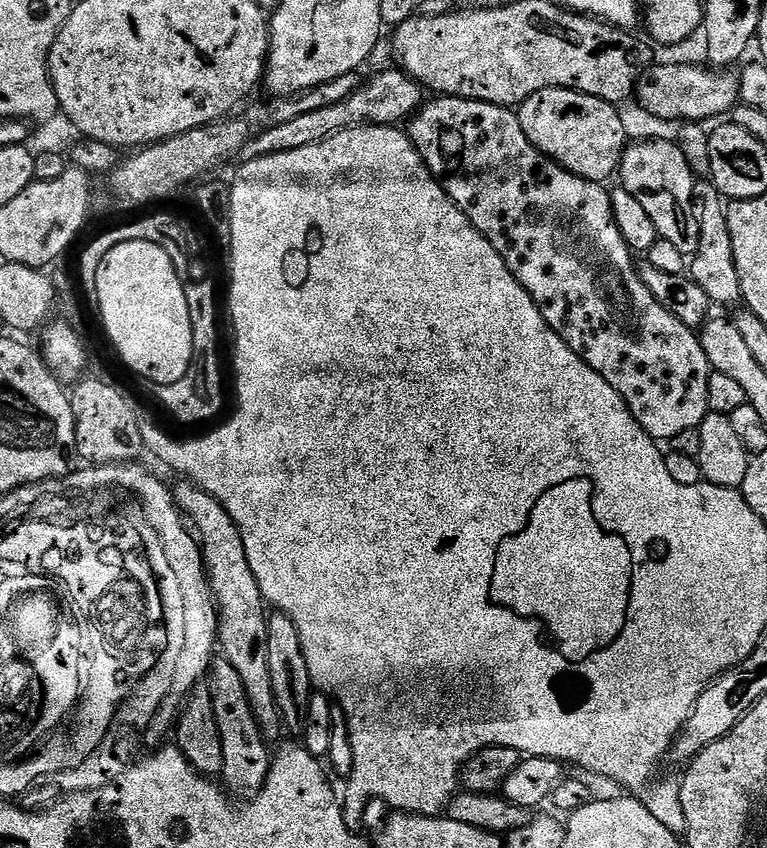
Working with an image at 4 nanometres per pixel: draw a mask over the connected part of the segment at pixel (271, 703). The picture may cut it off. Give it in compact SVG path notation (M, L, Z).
M191 482L180 483L184 484L178 485L176 492L174 488L174 500L176 496L177 504L175 507L187 517L194 532L196 527L196 532L200 535L198 544L204 553L208 586L218 613L219 651L221 648L224 651L221 652L223 659L228 660L234 670L238 670L238 678L242 678L242 686L246 686L248 701L260 727L260 733L265 740L275 742L280 736L280 728L282 732L282 721L274 698L274 686L270 686L270 666L266 658L266 605L258 590L258 582L250 570L250 562L246 562L242 538L230 514L226 514L224 507L214 497Z

